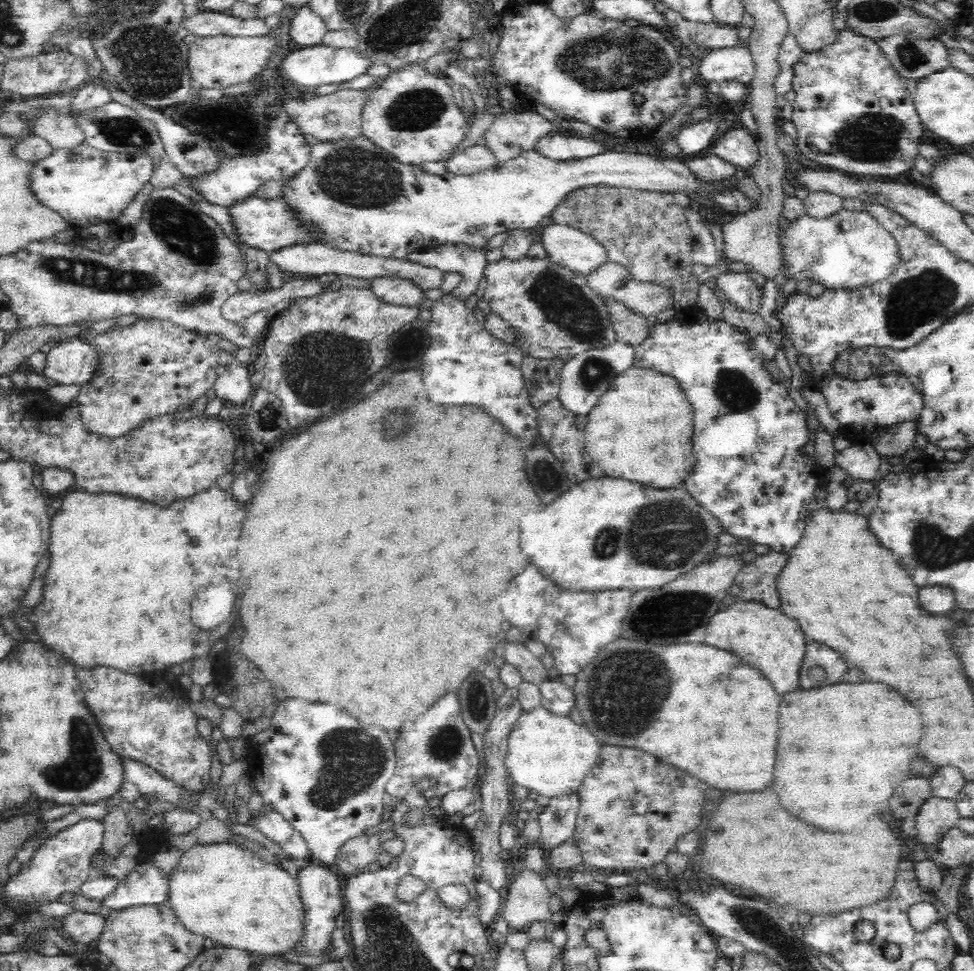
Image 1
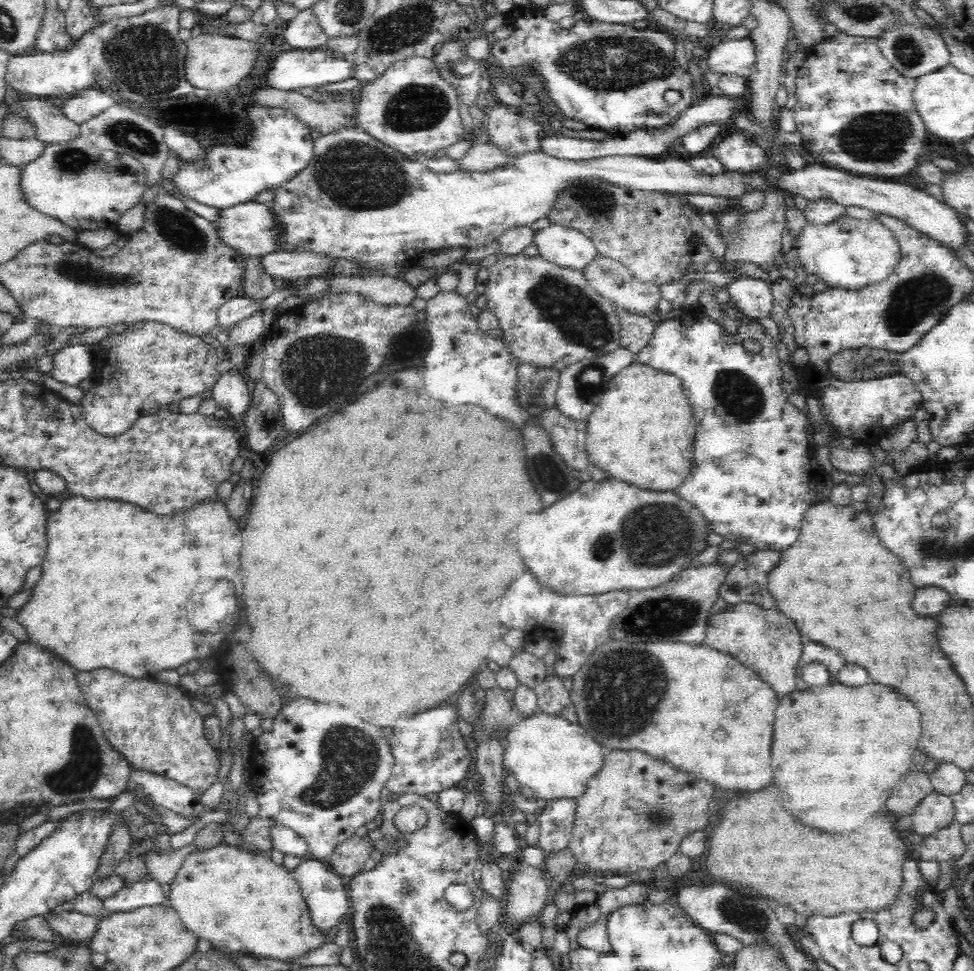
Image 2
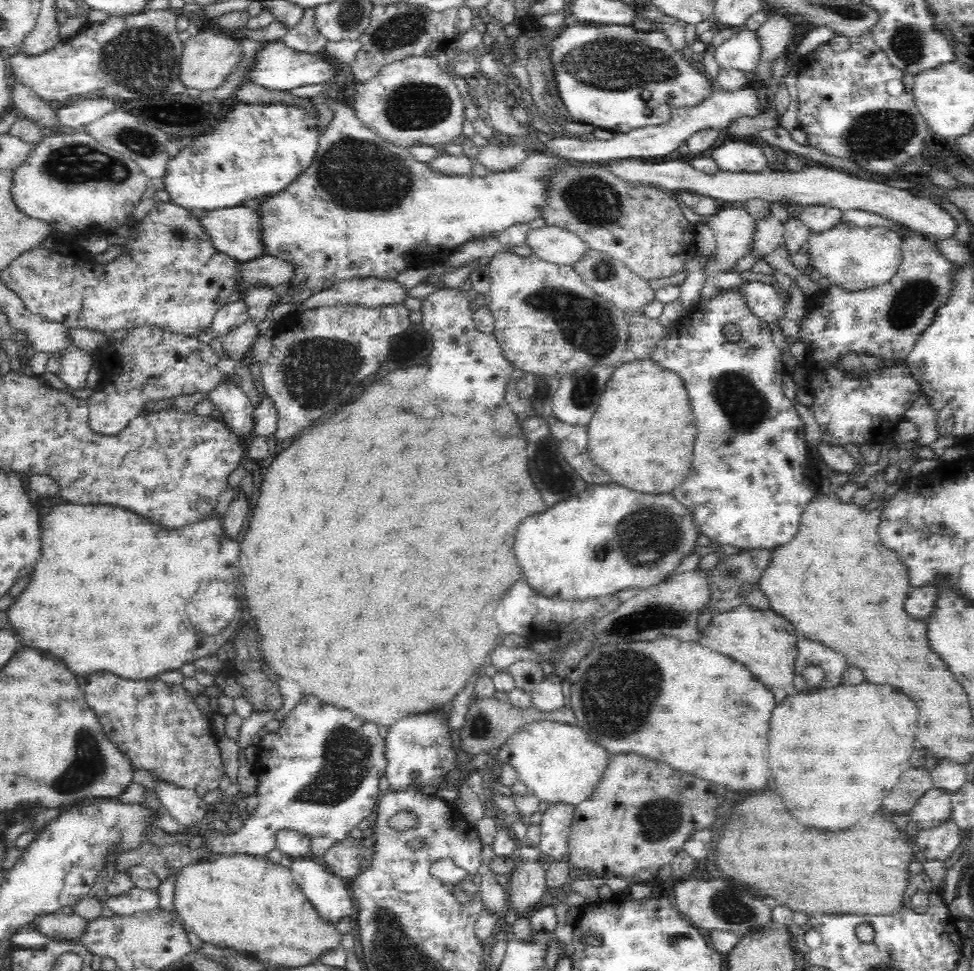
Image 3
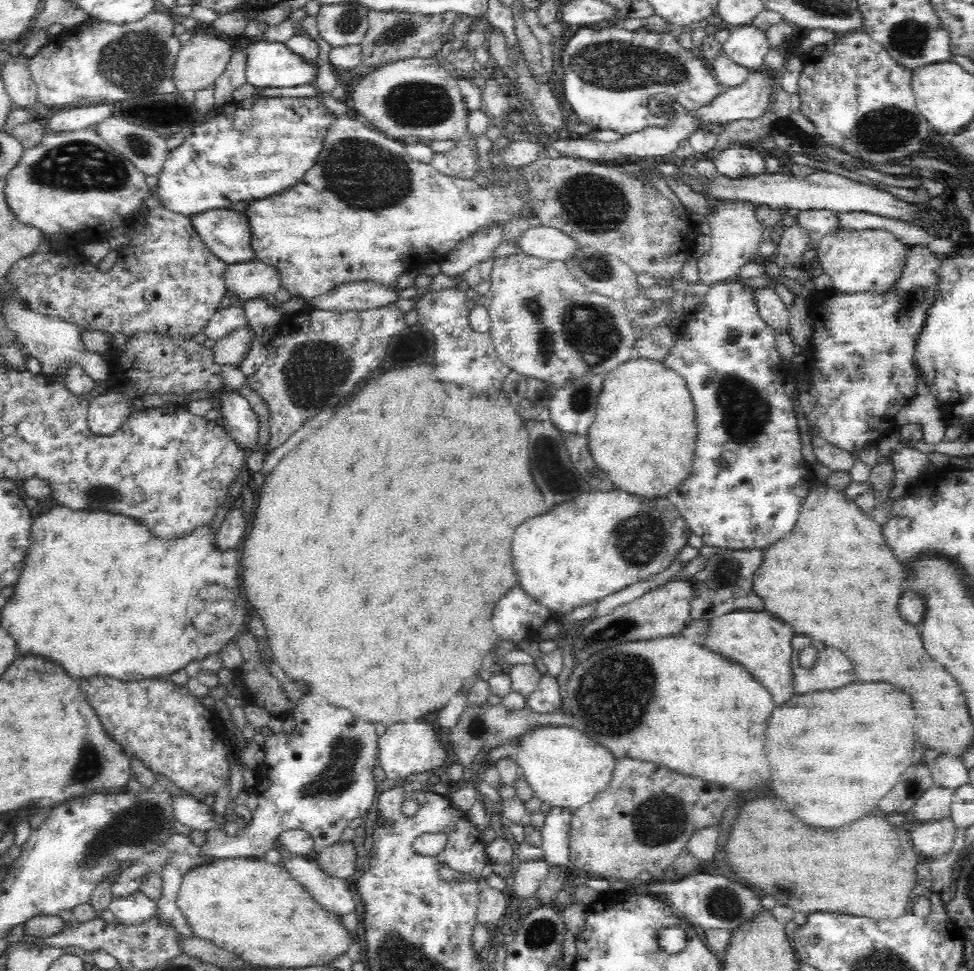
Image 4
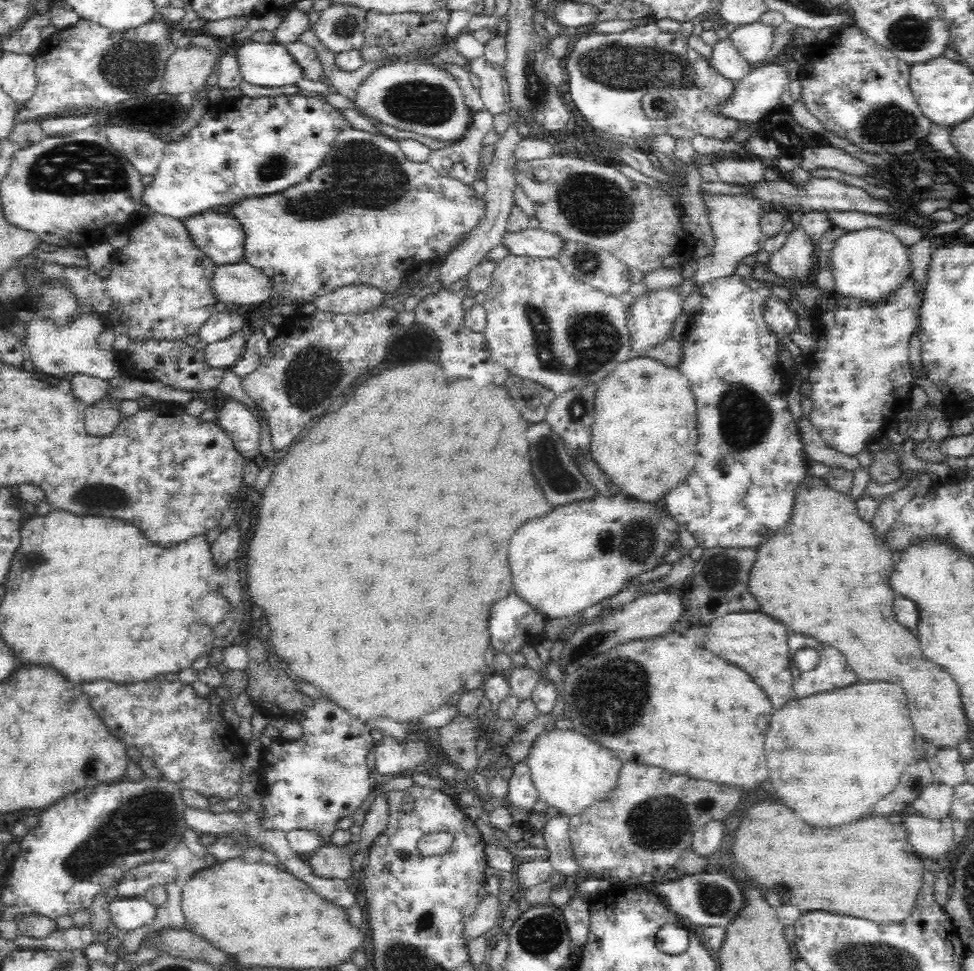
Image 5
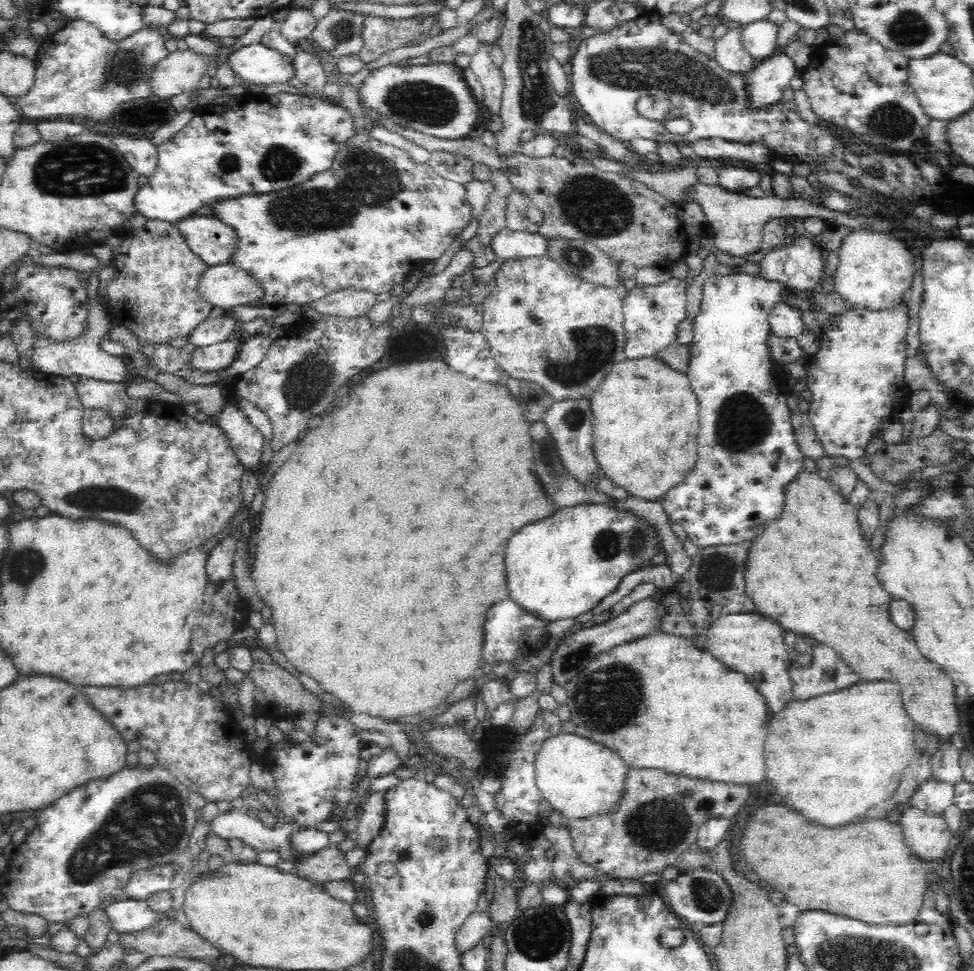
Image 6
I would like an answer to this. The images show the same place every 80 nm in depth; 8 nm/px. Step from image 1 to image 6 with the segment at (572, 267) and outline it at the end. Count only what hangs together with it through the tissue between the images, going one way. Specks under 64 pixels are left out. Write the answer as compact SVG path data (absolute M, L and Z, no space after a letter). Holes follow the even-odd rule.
M500 230L490 247L498 260L548 256L551 239L537 232Z

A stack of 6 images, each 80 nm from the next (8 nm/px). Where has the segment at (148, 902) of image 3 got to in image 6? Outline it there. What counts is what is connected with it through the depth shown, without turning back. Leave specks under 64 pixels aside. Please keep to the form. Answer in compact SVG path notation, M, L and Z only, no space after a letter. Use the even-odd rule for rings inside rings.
M119 898L107 904L105 908L112 930L119 934L133 934L150 928L160 914L150 909L145 900Z

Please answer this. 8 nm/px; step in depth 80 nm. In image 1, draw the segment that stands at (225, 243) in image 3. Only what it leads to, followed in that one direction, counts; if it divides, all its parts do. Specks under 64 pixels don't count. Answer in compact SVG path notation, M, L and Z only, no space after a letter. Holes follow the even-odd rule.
M252 194L228 208L228 214L240 244L258 247L269 253L293 244L320 243L322 236L322 231L312 222L300 219L298 211L292 209L287 198L282 195L262 198Z

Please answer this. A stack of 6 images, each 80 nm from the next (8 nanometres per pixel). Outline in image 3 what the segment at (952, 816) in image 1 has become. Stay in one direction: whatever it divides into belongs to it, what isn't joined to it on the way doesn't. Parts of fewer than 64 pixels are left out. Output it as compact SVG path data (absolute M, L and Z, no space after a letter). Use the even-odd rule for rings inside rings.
M932 788L928 793L924 794L916 803L916 807L908 814L912 817L912 821L920 830L932 830L938 828L952 817L951 794L941 789Z

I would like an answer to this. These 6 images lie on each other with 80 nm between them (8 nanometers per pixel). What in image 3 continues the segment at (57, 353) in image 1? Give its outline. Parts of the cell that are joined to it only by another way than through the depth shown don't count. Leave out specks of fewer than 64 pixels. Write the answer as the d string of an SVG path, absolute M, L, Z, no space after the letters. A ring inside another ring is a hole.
M72 344L69 350L64 350L60 354L56 376L65 382L70 392L84 389L86 376L92 368L94 358L93 353Z

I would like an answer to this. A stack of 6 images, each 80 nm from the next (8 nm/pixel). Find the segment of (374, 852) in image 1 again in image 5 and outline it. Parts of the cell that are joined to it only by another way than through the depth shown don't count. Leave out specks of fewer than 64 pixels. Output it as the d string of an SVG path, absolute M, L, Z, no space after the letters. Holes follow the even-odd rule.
M328 845L318 847L309 858L308 863L316 874L323 878L338 878L345 881L352 873L353 853L346 845Z

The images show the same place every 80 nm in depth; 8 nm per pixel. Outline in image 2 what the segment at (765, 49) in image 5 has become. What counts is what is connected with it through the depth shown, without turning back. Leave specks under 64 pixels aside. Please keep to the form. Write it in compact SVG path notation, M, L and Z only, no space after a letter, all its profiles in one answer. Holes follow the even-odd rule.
M748 36L724 40L709 47L700 62L705 74L740 76L747 80L755 65L754 45Z

